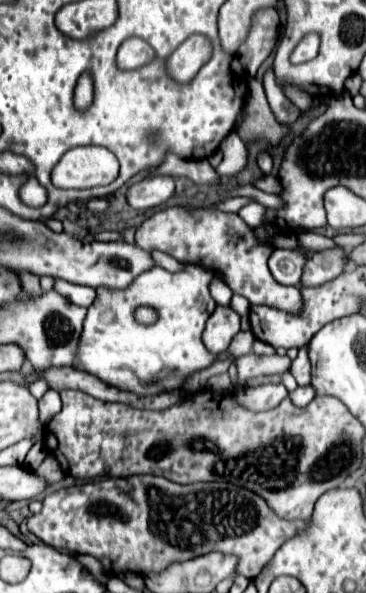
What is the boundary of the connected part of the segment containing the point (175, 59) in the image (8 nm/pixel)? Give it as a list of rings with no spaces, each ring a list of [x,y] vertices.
[[[194,34],[170,56],[168,72],[178,82],[190,82],[204,62],[208,62],[208,38]]]

